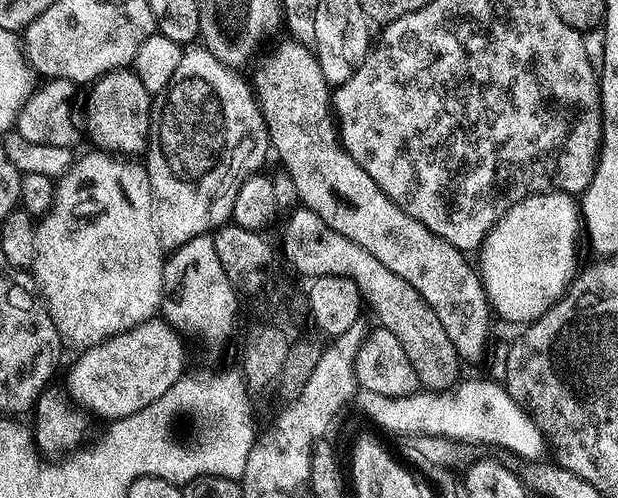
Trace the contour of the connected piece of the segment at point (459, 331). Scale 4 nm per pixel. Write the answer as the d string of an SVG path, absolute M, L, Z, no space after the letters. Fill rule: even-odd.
M294 39L281 41L257 66L251 76L251 88L256 96L257 104L261 107L261 114L269 128L269 144L272 152L277 153L279 160L285 164L289 177L293 180L293 189L304 208L315 211L327 227L339 231L339 235L347 235L351 243L359 243L363 251L371 251L387 271L395 271L399 279L407 279L423 299L439 315L439 323L443 323L443 331L447 331L447 339L455 347L460 358L465 357L477 361L485 344L489 341L489 317L491 306L485 295L485 287L481 284L478 270L469 266L464 252L456 249L447 239L435 235L419 219L411 219L407 211L403 211L386 193L381 190L379 183L351 159L341 143L338 130L335 128L335 110L331 96L331 86L324 78L323 70L317 62L317 56L312 48Z

